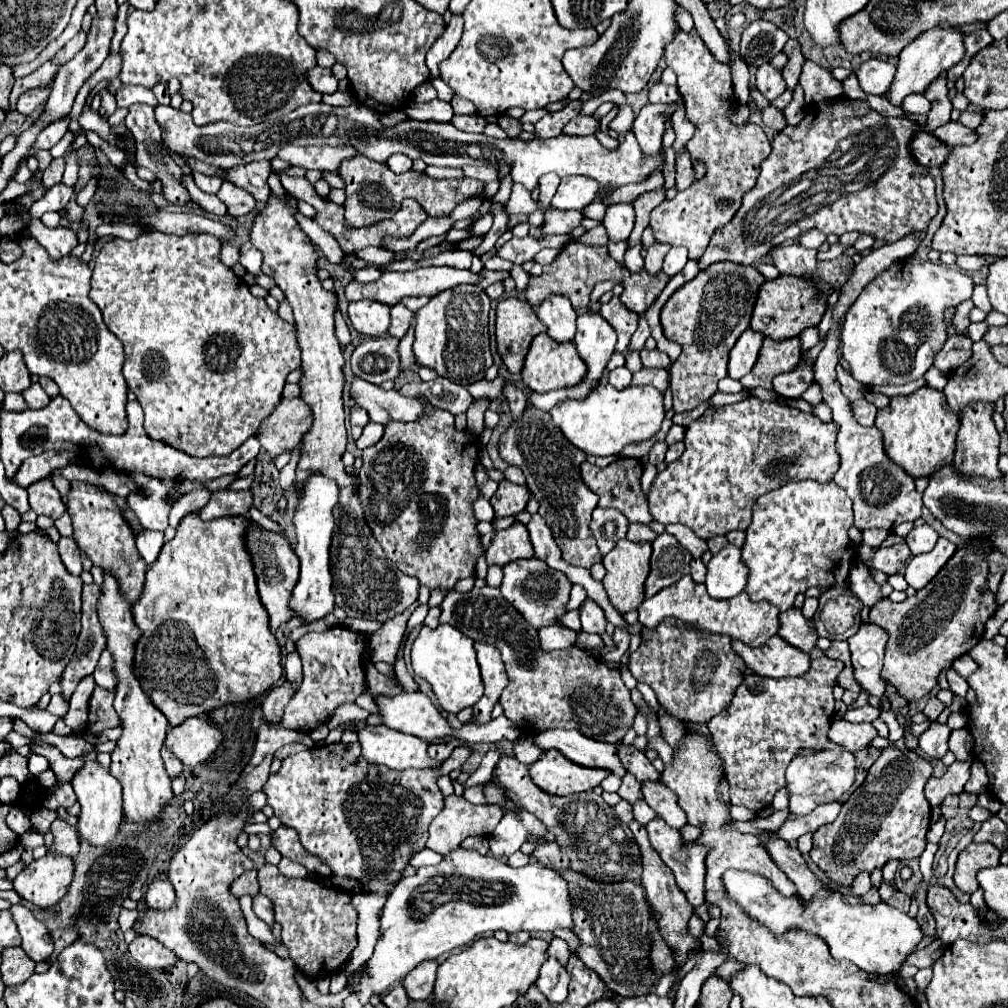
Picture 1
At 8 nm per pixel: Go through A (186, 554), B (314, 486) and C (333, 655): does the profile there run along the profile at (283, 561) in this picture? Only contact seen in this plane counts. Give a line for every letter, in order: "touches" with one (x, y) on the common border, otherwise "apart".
A: touches (255, 579)
B: touches (296, 583)
C: apart

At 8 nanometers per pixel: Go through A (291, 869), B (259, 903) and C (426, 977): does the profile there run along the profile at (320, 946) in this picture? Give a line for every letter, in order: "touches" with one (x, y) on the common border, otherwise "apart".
A: touches (289, 876)
B: touches (272, 904)
C: apart

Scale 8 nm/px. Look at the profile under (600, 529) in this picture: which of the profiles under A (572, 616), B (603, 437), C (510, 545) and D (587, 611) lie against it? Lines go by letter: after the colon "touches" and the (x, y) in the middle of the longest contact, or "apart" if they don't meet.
A: apart
B: apart
C: apart
D: apart

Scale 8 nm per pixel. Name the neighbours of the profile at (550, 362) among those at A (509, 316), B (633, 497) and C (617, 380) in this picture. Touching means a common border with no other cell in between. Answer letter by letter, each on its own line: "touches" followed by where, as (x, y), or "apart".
A: touches (528, 350)
B: apart
C: apart

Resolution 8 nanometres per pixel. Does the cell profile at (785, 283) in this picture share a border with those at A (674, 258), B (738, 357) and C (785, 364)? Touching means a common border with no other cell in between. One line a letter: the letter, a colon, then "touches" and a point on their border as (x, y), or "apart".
A: apart
B: touches (758, 332)
C: touches (781, 340)

